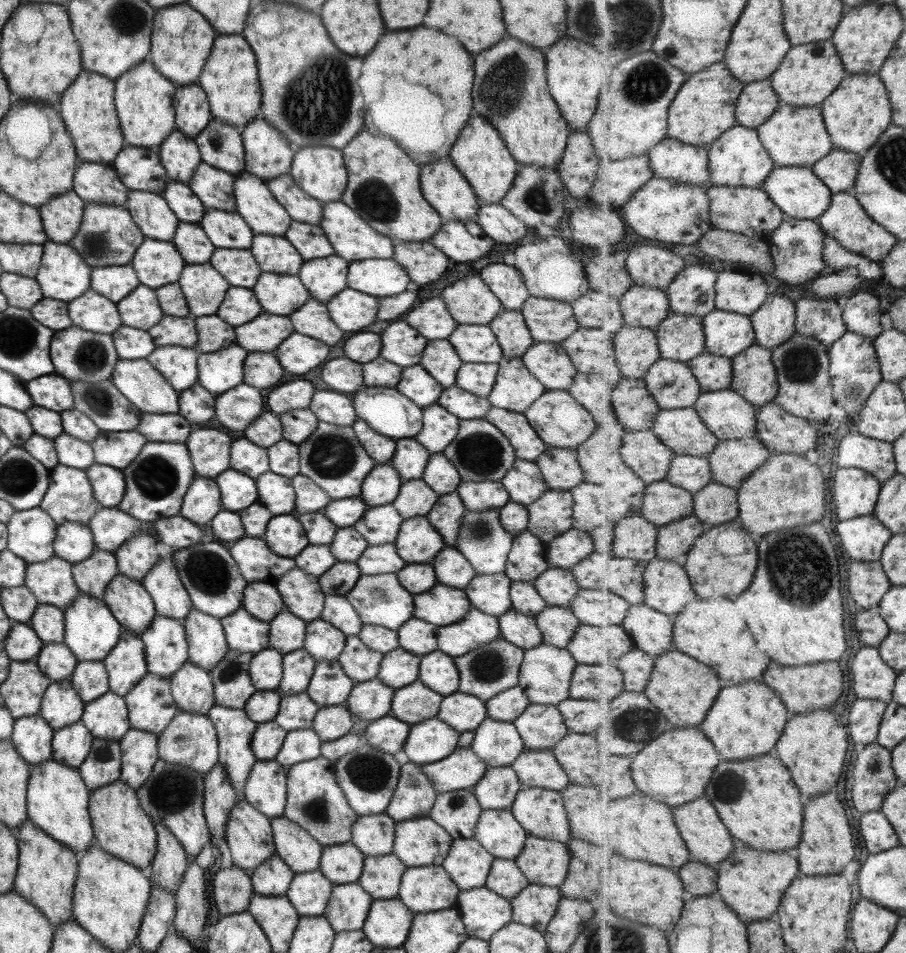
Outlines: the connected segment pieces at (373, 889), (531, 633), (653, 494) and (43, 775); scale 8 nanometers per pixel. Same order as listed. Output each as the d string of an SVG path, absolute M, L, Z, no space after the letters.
M393 853L365 856L358 883L372 900L396 898L405 869L406 866Z
M510 609L497 617L500 638L517 648L527 650L542 643L542 636L536 627L534 618Z
M666 479L647 485L641 513L659 527L694 514L694 493Z
M53 760L29 767L26 786L27 818L40 831L60 842L78 856L94 842L88 816L90 790L84 785L77 768L69 768Z

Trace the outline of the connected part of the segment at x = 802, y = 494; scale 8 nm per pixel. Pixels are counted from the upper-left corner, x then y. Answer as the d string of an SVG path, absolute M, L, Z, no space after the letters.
M773 453L738 489L738 503L738 522L749 532L769 534L807 526L819 522L827 510L827 484L819 464L810 464L805 455Z

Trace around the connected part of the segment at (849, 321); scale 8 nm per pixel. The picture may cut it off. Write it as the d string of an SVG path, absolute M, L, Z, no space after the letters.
M869 292L851 295L844 305L843 318L848 330L869 339L875 340L886 331L881 316L881 302Z

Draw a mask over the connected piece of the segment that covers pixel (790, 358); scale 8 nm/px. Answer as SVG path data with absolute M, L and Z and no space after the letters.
M796 333L786 344L772 351L772 360L778 370L780 389L774 400L784 410L809 420L827 420L834 402L834 384L830 373L829 347L818 338Z

